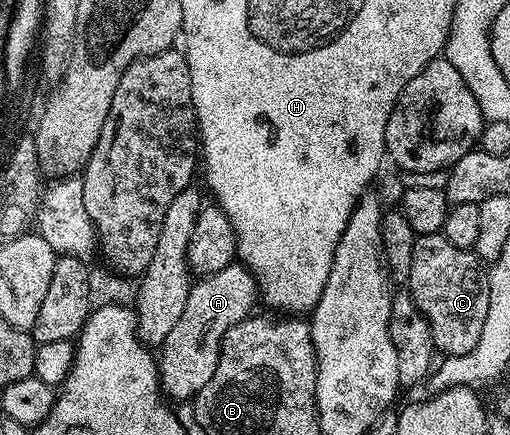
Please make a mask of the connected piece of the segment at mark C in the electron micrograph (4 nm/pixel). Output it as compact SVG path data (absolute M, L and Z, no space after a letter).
M443 232L419 234L414 243L414 260L410 263L406 292L414 299L418 311L422 311L426 323L430 323L437 354L444 357L466 355L478 347L482 323L486 323L486 311L490 311L490 287L485 266L473 250L454 247Z

